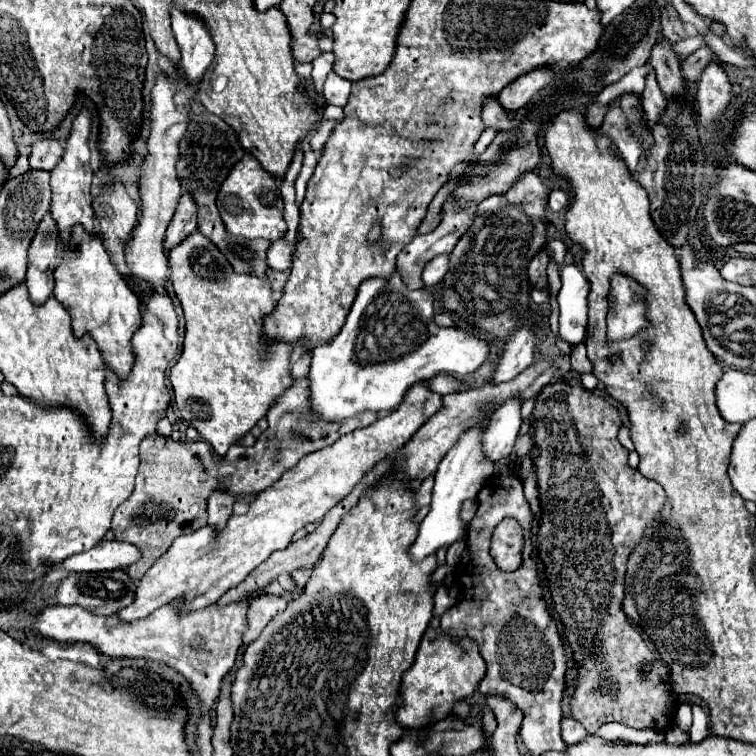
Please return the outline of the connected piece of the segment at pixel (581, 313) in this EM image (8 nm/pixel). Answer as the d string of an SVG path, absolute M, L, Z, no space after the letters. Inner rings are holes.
M571 263L561 269L561 289L557 295L559 301L559 335L577 345L585 337L587 325L587 293L589 281L583 275L581 267Z

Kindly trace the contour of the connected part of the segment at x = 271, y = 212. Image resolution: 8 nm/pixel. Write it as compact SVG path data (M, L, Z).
M243 157L231 169L231 175L227 175L217 195L217 207L231 235L241 235L247 239L263 237L273 243L281 239L287 231L287 223L283 219L283 197L279 193L277 181L269 171L261 167L261 163L255 157Z

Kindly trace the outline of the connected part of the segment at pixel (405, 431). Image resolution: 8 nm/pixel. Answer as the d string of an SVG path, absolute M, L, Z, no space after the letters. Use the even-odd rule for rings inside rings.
M419 381L415 383L415 387L411 387L411 391L405 395L405 401L399 405L399 409L391 411L389 415L377 419L373 425L357 429L349 435L343 435L341 439L337 439L333 445L327 445L319 451L313 451L309 455L305 455L295 467L291 467L289 471L283 473L283 477L279 481L275 481L271 487L261 491L259 497L253 499L251 507L247 513L243 515L233 515L227 523L227 527L221 533L213 533L211 527L203 527L195 533L183 535L179 539L173 541L173 545L169 547L169 551L165 555L161 555L151 569L143 575L143 579L139 581L139 587L135 591L133 603L129 607L119 609L115 615L121 621L135 621L135 619L143 619L147 615L151 615L155 609L173 603L175 599L183 599L183 611L195 611L195 609L203 609L213 605L227 589L237 587L247 575L249 571L253 571L259 563L263 563L273 551L277 549L285 549L291 543L291 537L297 529L303 529L309 523L317 523L321 521L329 509L333 509L345 495L351 493L351 489L355 487L355 483L381 459L389 457L391 453L395 453L399 447L403 447L403 443L407 443L415 431L429 419L433 417L439 409L443 407L443 397L439 393L433 393L429 389L427 381Z

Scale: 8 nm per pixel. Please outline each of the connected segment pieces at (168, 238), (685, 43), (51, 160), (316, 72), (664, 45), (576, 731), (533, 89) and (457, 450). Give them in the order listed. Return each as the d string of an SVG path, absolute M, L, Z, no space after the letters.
M185 191L179 199L179 205L175 209L175 215L167 227L165 235L165 251L175 247L179 239L185 239L191 231L197 229L197 203L189 191Z
M695 35L695 37L689 37L689 39L683 39L683 41L679 41L679 43L675 43L675 51L677 51L677 55L679 57L687 57L687 55L691 55L695 49L699 49L699 47L703 47L703 45L707 45L705 43L705 35Z
M57 139L37 141L37 143L31 145L31 155L29 155L31 169L51 171L55 167L55 163L59 163L61 155L63 155L61 141L57 141Z
M319 55L313 61L313 83L315 83L317 95L323 95L323 83L331 69L333 69L333 55Z
M661 39L655 43L655 47L651 51L649 65L655 69L657 83L659 83L665 97L675 95L675 91L679 91L679 79L683 77L679 63L681 61L675 55L673 45L667 39Z
M563 716L561 726L562 739L565 741L565 743L567 743L567 745L579 743L583 737L587 736L587 731L583 729L583 725L572 717Z
M539 67L521 75L499 93L499 103L507 111L517 111L525 107L533 97L539 95L541 89L545 89L553 81L553 75L553 67Z
M483 421L481 425L467 431L463 435L463 439L459 439L459 443L455 447L451 447L451 451L439 463L439 469L435 473L435 485L433 485L433 497L431 497L429 513L419 523L417 539L407 549L411 563L417 565L417 563L425 561L429 555L437 555L439 549L449 549L457 539L461 539L465 535L467 523L459 515L461 505L465 499L477 497L479 489L493 475L493 461L479 459L479 431L483 431L485 423L487 421Z

